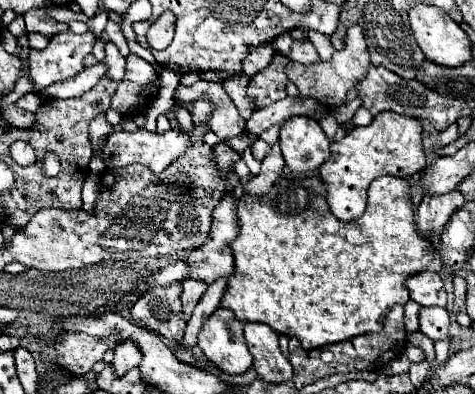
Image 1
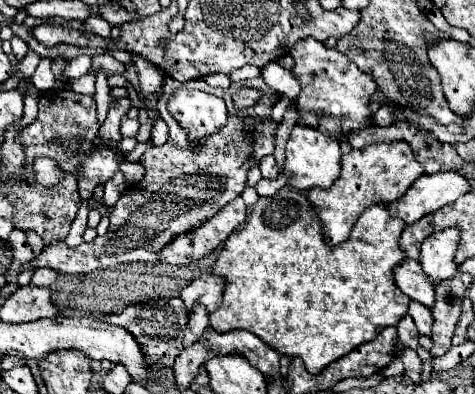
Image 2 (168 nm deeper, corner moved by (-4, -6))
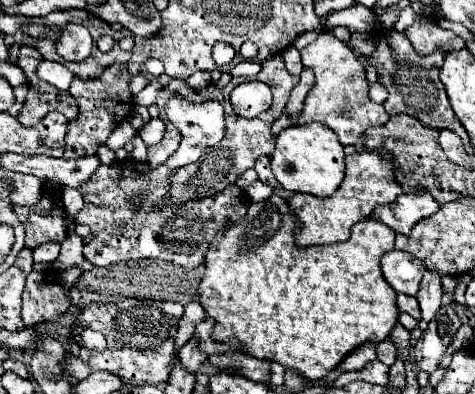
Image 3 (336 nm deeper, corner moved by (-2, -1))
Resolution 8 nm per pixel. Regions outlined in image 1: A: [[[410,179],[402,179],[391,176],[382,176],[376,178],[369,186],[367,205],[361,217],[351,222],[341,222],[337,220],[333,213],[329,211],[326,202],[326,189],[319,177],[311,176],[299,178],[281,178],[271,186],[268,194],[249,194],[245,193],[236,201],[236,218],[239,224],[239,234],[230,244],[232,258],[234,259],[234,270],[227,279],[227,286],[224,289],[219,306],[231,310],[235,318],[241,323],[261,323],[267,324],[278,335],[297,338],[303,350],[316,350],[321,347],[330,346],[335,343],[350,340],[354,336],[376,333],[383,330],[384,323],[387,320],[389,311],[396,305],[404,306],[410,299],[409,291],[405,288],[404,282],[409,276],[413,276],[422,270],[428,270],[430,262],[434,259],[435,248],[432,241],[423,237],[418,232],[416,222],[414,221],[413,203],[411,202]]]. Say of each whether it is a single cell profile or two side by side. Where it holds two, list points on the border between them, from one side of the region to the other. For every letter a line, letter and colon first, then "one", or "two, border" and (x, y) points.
A: one

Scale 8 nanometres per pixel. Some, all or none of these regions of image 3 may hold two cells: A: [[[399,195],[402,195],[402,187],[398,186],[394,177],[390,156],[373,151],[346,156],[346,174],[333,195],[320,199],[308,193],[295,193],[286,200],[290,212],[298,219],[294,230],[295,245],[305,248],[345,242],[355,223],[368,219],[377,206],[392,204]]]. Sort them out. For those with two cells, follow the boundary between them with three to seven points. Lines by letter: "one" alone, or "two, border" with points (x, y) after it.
A: one

